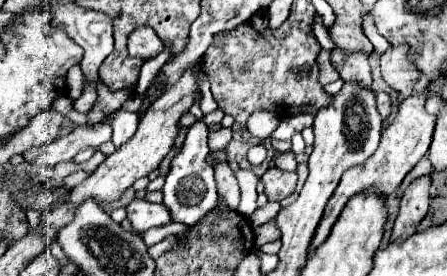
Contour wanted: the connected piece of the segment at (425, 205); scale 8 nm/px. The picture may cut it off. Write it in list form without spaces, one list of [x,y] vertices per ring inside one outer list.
[[[425,175],[425,177],[415,179],[405,189],[405,193],[401,197],[399,215],[397,215],[395,225],[393,225],[391,243],[405,241],[405,239],[409,239],[417,231],[417,225],[427,215],[427,209],[429,209],[429,203],[431,203],[429,187],[431,187],[431,177]]]

